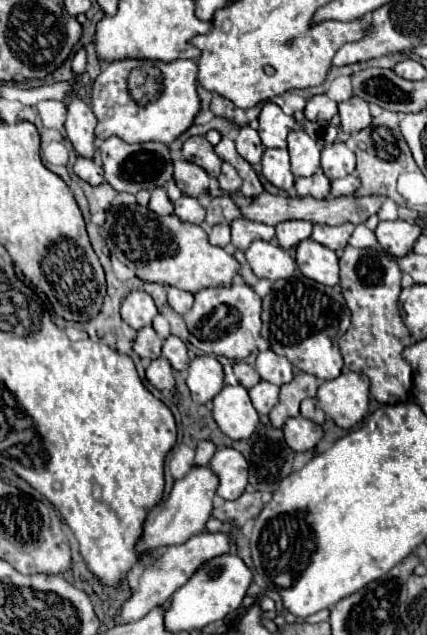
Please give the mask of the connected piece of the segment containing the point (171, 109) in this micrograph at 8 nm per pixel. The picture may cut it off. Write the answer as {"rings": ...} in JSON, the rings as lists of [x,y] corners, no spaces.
{"rings":[[[176,59],[172,63],[162,61],[151,63],[160,71],[164,71],[164,91],[160,93],[160,99],[156,99],[156,103],[148,103],[145,106],[139,106],[128,95],[128,71],[147,67],[147,60],[112,61],[108,69],[96,77],[92,85],[92,111],[98,119],[94,133],[98,139],[108,139],[116,135],[126,143],[158,141],[168,145],[194,123],[194,117],[200,109],[200,99],[196,93],[196,71],[198,71],[196,63],[190,59]]]}

